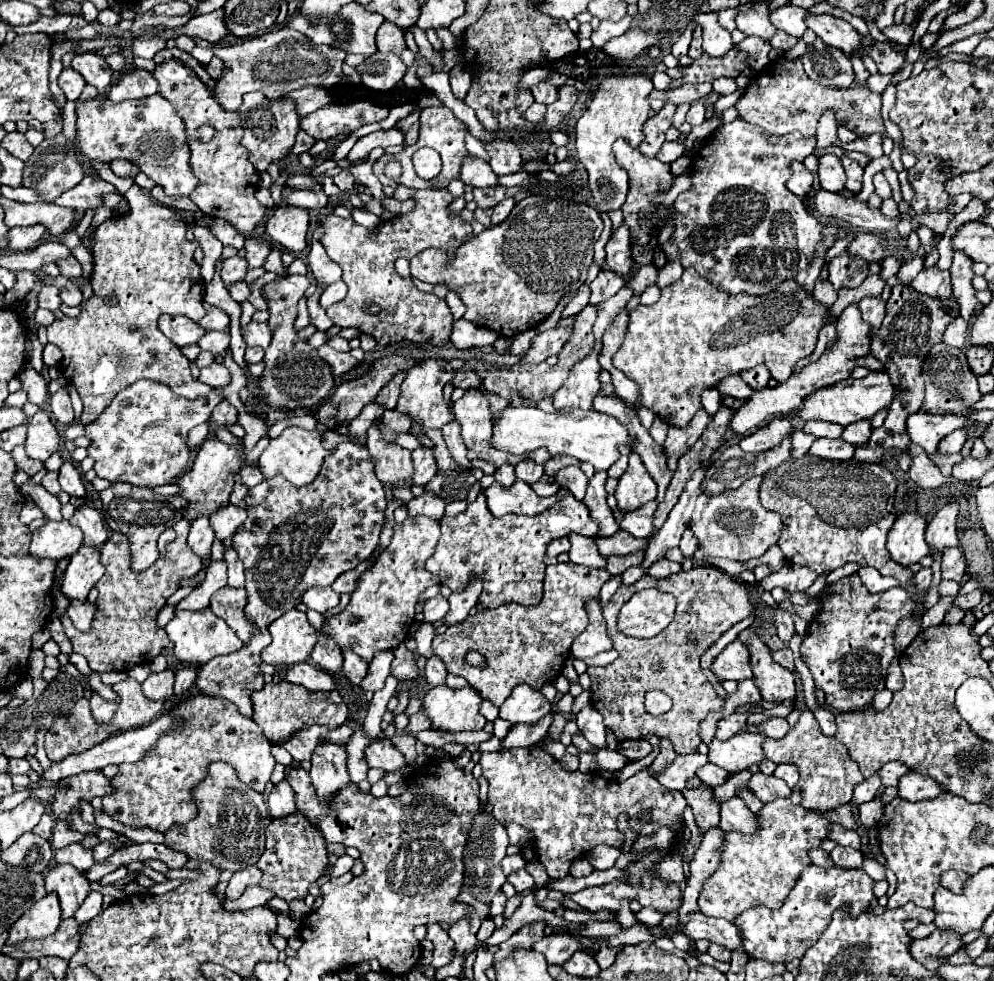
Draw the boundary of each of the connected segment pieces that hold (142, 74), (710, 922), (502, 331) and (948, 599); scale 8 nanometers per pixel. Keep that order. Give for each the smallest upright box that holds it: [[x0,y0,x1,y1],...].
[[107,69,157,103],[677,913,743,951],[411,195,603,337],[920,596,957,630]]

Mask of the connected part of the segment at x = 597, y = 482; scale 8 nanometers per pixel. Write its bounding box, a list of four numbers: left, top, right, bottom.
[583,473,619,537]

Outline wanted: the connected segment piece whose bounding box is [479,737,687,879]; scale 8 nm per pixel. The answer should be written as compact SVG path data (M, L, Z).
M547 737L533 747L481 753L479 765L483 767L483 777L489 781L491 815L501 825L519 823L533 833L537 859L545 865L551 879L569 875L571 861L587 855L599 843L621 849L625 843L625 835L617 829L617 817L621 813L629 817L635 815L635 821L631 821L629 827L637 837L653 835L661 825L669 825L669 821L681 817L687 805L683 793L663 787L655 777L677 757L667 739L661 739L661 753L647 769L643 769L647 773L635 773L621 783L601 775L565 771L559 761L545 751L545 741Z

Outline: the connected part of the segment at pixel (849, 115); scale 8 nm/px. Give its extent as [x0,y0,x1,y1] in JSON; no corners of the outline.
[735,57,889,139]

